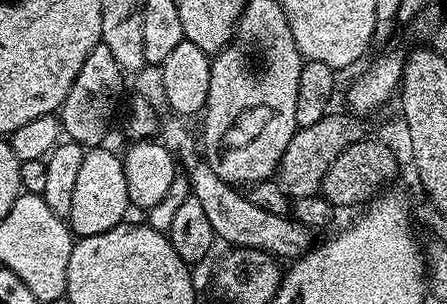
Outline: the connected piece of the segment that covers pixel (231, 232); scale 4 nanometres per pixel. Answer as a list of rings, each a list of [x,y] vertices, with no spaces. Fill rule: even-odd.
[[[168,117],[163,120],[159,128],[158,139],[164,148],[174,156],[177,164],[182,168],[183,174],[191,186],[191,198],[198,200],[202,205],[206,218],[210,220],[210,229],[214,229],[217,240],[232,243],[233,248],[249,247],[255,251],[264,251],[269,255],[287,261],[294,261],[300,255],[311,251],[314,246],[314,233],[306,225],[288,215],[279,216],[278,213],[267,212],[260,209],[248,199],[247,194],[239,193],[237,188],[230,183],[224,183],[222,177],[210,169],[210,165],[198,150],[198,139],[192,136],[192,131],[187,127],[185,120],[180,117]]]

